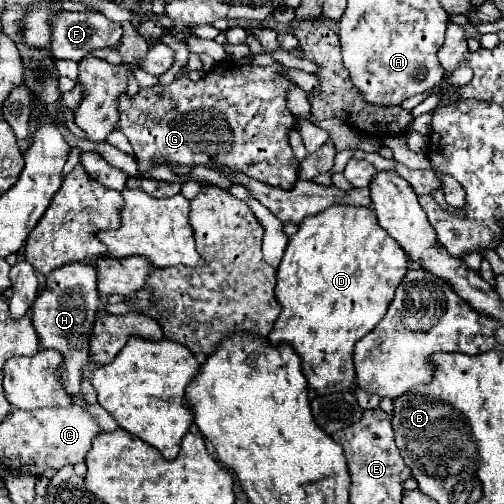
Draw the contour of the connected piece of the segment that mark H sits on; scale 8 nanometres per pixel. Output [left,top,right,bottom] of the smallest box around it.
[31,264,99,408]

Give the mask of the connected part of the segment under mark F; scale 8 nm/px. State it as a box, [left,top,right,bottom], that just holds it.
[51,10,121,62]

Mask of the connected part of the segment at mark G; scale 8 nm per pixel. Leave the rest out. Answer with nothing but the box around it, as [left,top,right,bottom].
[117,54,299,190]

